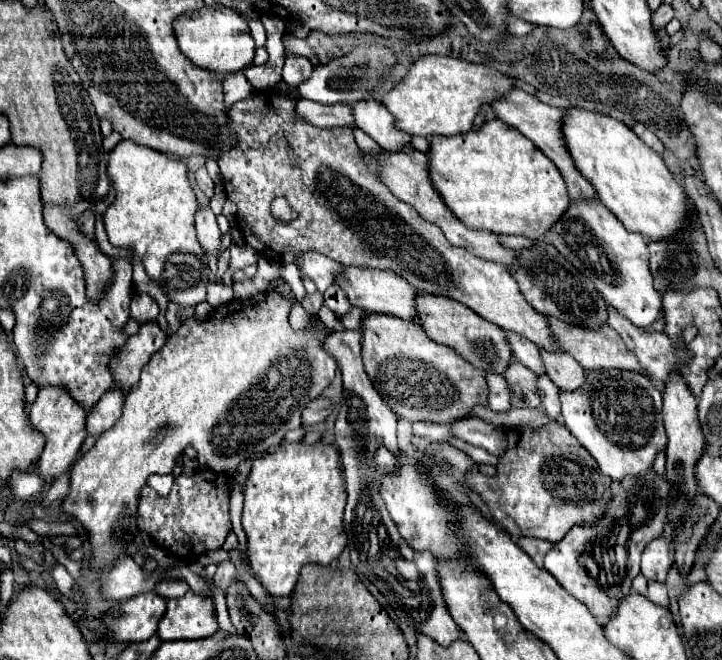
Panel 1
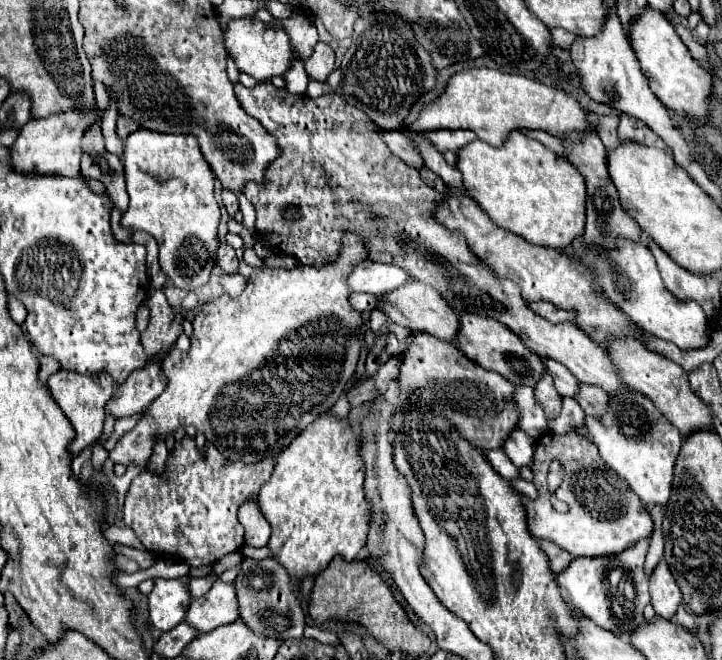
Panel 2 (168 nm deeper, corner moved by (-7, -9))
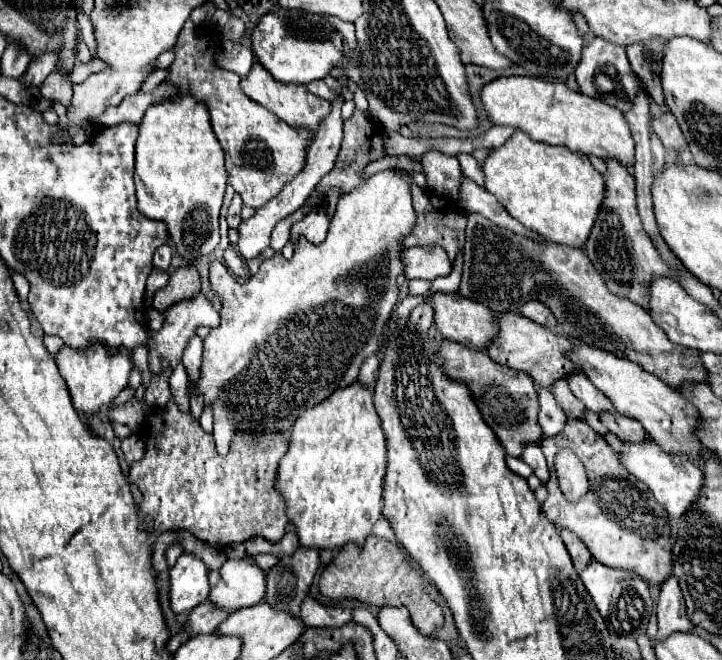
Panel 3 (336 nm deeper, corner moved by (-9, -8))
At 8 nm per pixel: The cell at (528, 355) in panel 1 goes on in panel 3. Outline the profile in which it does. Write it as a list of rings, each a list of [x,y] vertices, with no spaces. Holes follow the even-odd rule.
[[[572,373],[566,377],[572,393],[586,405],[586,409],[600,413],[600,411],[614,411],[614,405],[610,403],[608,397],[604,397],[594,385],[592,381],[584,375],[584,373]]]

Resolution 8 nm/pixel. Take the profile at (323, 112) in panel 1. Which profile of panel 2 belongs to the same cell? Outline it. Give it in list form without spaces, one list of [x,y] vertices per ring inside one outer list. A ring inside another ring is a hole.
[[[382,130],[380,134],[382,134],[382,140],[390,146],[390,150],[394,154],[398,154],[406,164],[410,164],[416,170],[424,168],[424,160],[420,156],[420,152],[416,150],[416,146],[408,138],[404,138],[402,132],[384,132]]]

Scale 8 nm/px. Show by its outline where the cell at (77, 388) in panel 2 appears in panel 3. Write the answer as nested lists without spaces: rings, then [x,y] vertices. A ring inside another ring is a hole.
[[[92,345],[88,351],[76,351],[70,347],[62,347],[62,351],[56,355],[56,365],[60,369],[62,379],[68,385],[70,397],[74,407],[78,409],[78,415],[88,419],[100,409],[108,407],[114,397],[126,387],[130,371],[132,371],[132,359],[126,351],[108,351],[102,345]]]

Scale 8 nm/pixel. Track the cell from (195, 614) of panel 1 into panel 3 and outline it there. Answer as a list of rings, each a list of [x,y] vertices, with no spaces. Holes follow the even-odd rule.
[[[228,559],[220,569],[220,581],[210,589],[208,601],[228,613],[258,605],[264,599],[266,573],[244,559]]]

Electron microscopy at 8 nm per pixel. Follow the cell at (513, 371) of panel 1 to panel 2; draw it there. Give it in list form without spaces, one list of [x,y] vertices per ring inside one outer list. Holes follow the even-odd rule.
[[[544,374],[540,378],[540,382],[534,388],[534,394],[538,398],[538,404],[544,406],[544,412],[546,412],[548,418],[556,418],[560,414],[560,410],[562,410],[562,396],[556,392],[550,374]]]

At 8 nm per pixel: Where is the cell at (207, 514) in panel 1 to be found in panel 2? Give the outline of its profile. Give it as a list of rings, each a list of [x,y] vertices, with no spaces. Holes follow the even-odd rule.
[[[184,436],[168,452],[166,478],[142,472],[132,480],[122,516],[146,550],[180,558],[190,568],[214,564],[244,544],[238,508],[248,500],[258,504],[258,486],[270,478],[272,470],[274,458],[244,464],[240,460],[224,458],[212,442],[206,442],[204,450],[200,450],[194,438]]]

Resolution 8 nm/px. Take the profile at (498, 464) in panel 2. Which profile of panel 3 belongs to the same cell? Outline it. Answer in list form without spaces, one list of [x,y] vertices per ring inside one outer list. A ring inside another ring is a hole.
[[[508,457],[506,459],[506,465],[516,473],[516,475],[520,475],[520,477],[524,477],[524,479],[528,479],[530,475],[532,475],[532,469],[522,461],[522,459],[514,459],[514,457]]]

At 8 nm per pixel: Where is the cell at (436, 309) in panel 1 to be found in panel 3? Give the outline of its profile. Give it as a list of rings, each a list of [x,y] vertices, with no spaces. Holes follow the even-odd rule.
[[[504,313],[504,315],[496,315],[496,325],[498,325],[498,333],[494,337],[494,341],[490,341],[486,353],[492,361],[516,369],[516,371],[524,371],[532,377],[534,385],[538,387],[552,387],[552,383],[560,377],[570,375],[572,371],[576,371],[576,367],[570,363],[570,359],[566,359],[566,351],[570,349],[570,341],[566,335],[562,333],[554,333],[544,329],[542,325],[536,325],[534,321],[526,319],[520,313]]]

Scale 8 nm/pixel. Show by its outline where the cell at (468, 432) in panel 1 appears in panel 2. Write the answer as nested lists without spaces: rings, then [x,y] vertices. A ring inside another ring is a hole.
[[[518,428],[506,438],[502,450],[508,454],[512,464],[518,468],[532,466],[532,462],[534,462],[534,440]]]

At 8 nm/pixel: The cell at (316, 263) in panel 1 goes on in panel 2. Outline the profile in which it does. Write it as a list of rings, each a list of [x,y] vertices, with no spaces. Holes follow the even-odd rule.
[[[370,260],[358,264],[348,278],[348,286],[352,292],[372,292],[372,294],[388,294],[404,286],[406,282],[410,282],[410,274],[400,266]]]

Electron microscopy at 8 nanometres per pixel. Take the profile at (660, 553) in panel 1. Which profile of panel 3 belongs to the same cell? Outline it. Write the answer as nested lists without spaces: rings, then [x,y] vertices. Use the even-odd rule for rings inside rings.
[[[670,575],[660,585],[658,597],[658,635],[656,639],[664,639],[674,631],[688,631],[690,621],[686,617],[686,605],[682,599],[682,591],[674,575]]]

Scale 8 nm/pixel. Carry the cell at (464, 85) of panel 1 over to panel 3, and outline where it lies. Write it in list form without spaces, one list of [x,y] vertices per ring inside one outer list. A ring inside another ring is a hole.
[[[516,75],[498,77],[482,87],[480,101],[492,125],[506,125],[506,127],[520,129],[528,133],[532,141],[542,141],[548,145],[564,145],[570,151],[578,151],[584,155],[596,155],[596,157],[614,157],[622,165],[634,165],[634,141],[630,137],[630,129],[626,125],[624,113],[618,111],[616,107],[610,107],[608,103],[600,99],[594,101],[592,97],[572,91],[564,83],[552,83],[552,81],[542,81],[534,77],[516,77]]]

